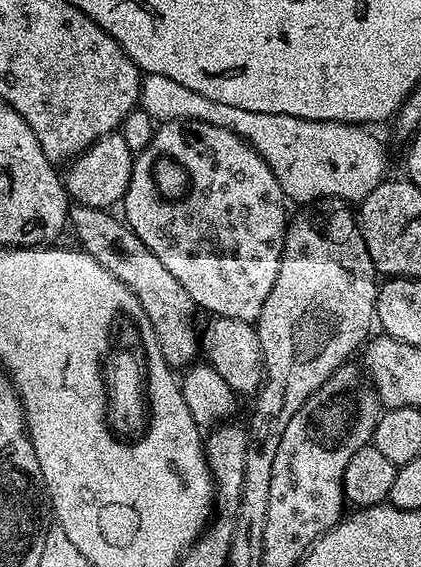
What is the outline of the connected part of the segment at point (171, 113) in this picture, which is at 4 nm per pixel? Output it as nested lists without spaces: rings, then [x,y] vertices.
[[[161,73],[142,76],[138,106],[143,108],[156,124],[178,119],[192,119],[205,121],[209,125],[217,125],[221,129],[229,129],[237,133],[237,137],[246,141],[262,157],[265,165],[273,169],[284,196],[292,204],[307,203],[310,199],[319,199],[322,196],[335,197],[337,199],[334,200],[345,203],[360,203],[376,188],[377,184],[384,182],[386,178],[385,149],[382,143],[369,132],[372,130],[360,124],[313,121],[301,117],[289,117],[285,113],[253,113],[249,109],[237,109],[234,105],[221,105],[221,101],[209,101],[209,97],[201,93],[193,93],[193,89],[188,89],[170,77],[161,77]]]

